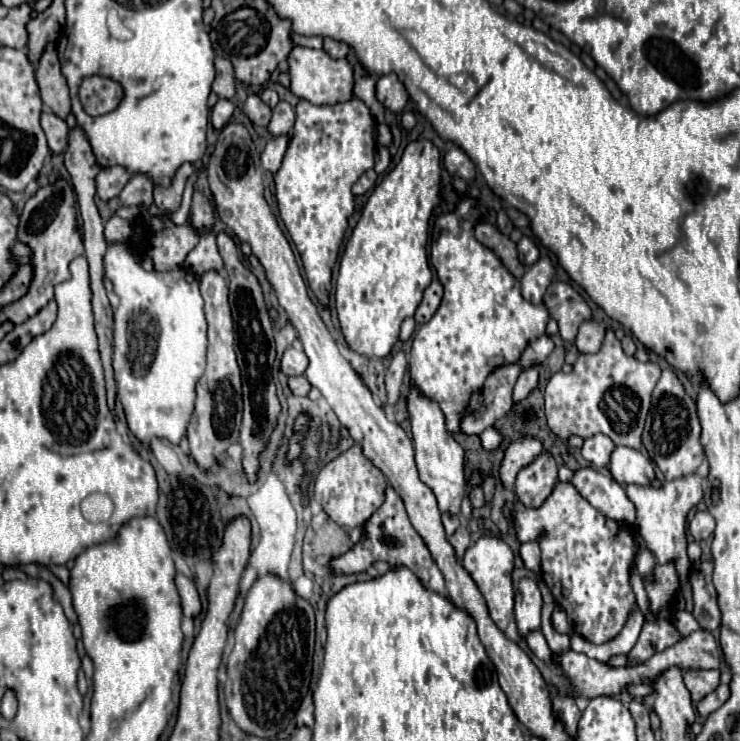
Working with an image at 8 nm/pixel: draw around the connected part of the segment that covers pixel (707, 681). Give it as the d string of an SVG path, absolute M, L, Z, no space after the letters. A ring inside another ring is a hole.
M687 669L683 673L685 685L691 693L693 703L699 703L707 693L715 691L719 685L719 671L703 671L703 669Z

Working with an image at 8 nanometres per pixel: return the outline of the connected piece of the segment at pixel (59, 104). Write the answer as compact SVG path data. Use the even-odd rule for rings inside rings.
M49 43L45 47L45 53L35 67L35 75L37 75L37 85L39 85L39 91L41 91L43 103L55 115L65 119L71 111L69 89L67 89L67 79L61 73L59 57L57 57L57 51L55 51L53 43Z

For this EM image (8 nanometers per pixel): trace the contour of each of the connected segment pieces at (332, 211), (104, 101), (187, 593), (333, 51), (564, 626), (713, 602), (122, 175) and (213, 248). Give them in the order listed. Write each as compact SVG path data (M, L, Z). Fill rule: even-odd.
M301 99L295 105L295 117L283 165L275 173L275 197L279 215L301 255L309 287L315 297L327 305L331 271L353 213L351 187L375 165L377 123L361 99L323 107Z
M85 77L79 87L79 97L89 115L103 115L117 109L123 99L123 87L109 77Z
M177 573L177 575L175 575L175 585L177 585L179 597L181 597L183 613L185 613L187 617L199 615L199 611L201 611L201 601L199 601L199 593L197 593L197 589L195 589L193 579L185 577L183 573Z
M325 37L325 45L323 45L323 49L331 55L331 57L335 57L335 59L341 59L341 57L345 57L347 53L349 53L349 45L347 43L341 43L341 41L335 41L335 39L331 39L331 37Z
M555 607L553 617L551 617L551 623L553 623L553 627L555 627L555 631L557 631L557 633L571 634L571 625L569 625L567 613L565 613L561 607Z
M701 561L699 569L691 573L691 585L693 585L693 615L699 621L699 625L707 631L713 631L721 623L721 611L717 605L717 593L711 583L713 575L713 563Z
M115 165L115 167L105 167L101 169L101 173L97 175L97 193L101 199L111 199L117 197L125 183L131 179L131 173L127 173L125 167Z
M215 233L201 235L201 241L185 259L185 269L189 269L195 275L201 275L201 271L209 271L209 269L223 271L223 261L215 243Z

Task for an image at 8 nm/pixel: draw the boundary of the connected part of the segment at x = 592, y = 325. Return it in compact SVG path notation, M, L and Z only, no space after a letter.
M589 319L589 321L581 323L575 345L581 353L595 353L595 351L599 351L603 339L605 339L605 327L601 323L597 323L595 319Z

